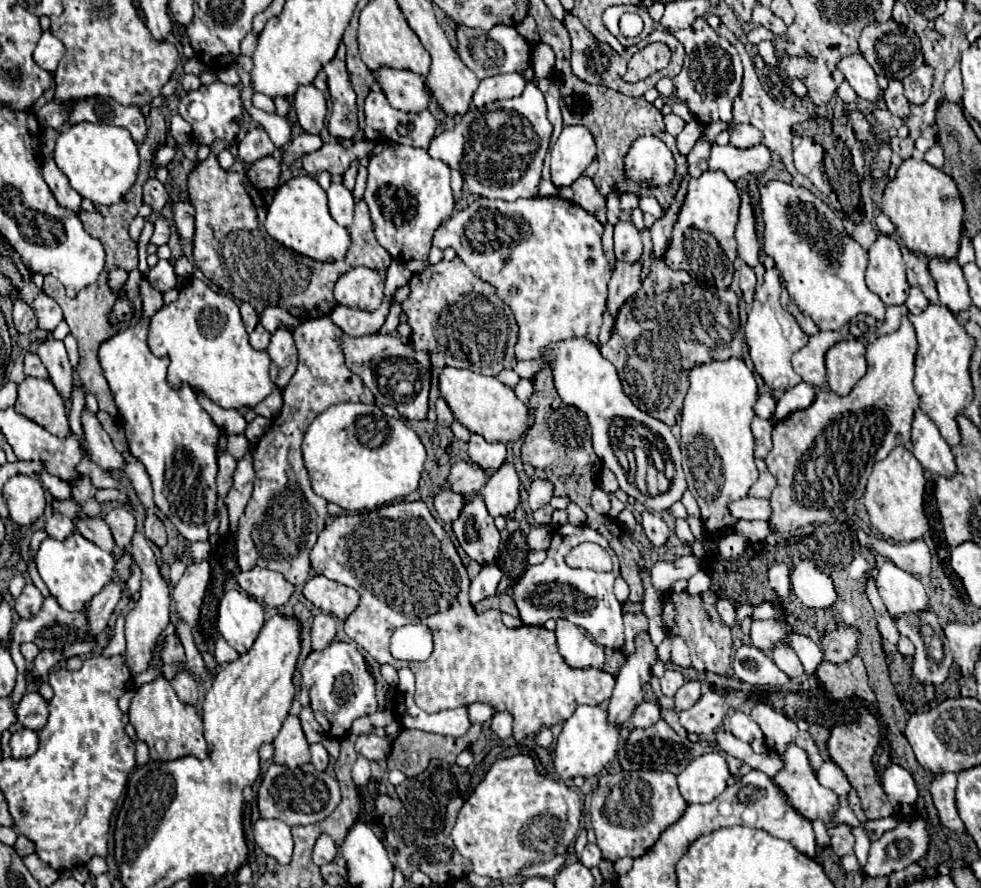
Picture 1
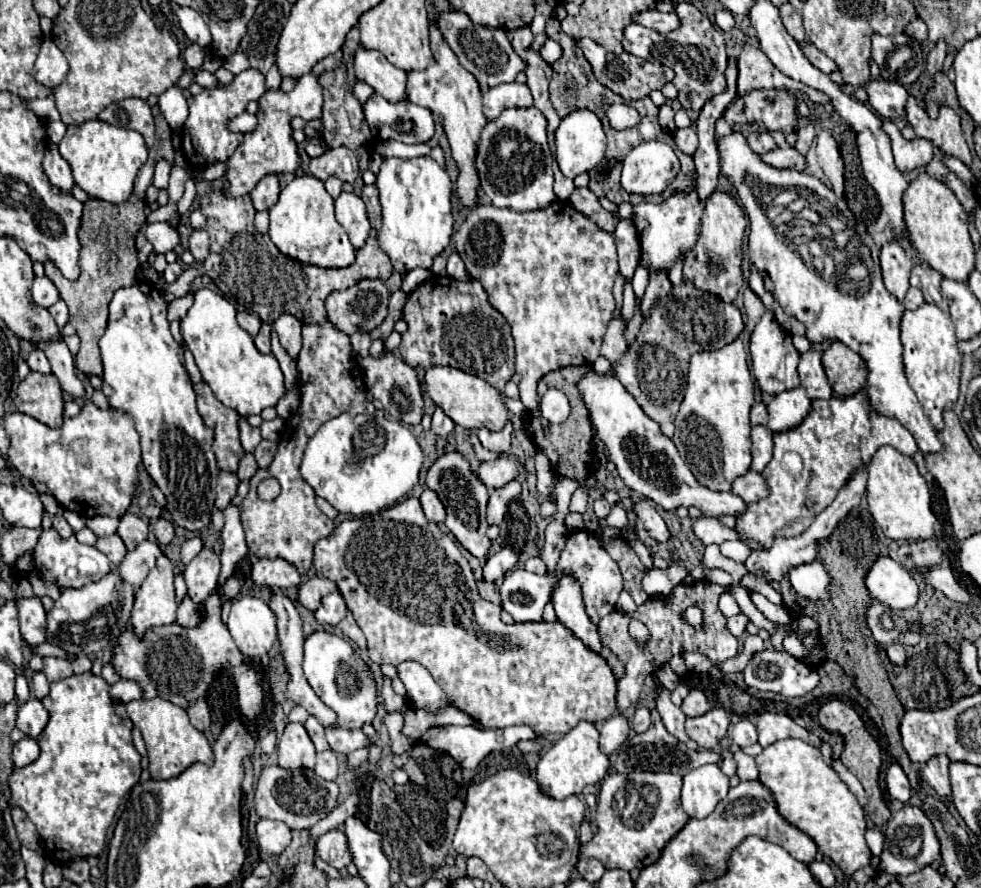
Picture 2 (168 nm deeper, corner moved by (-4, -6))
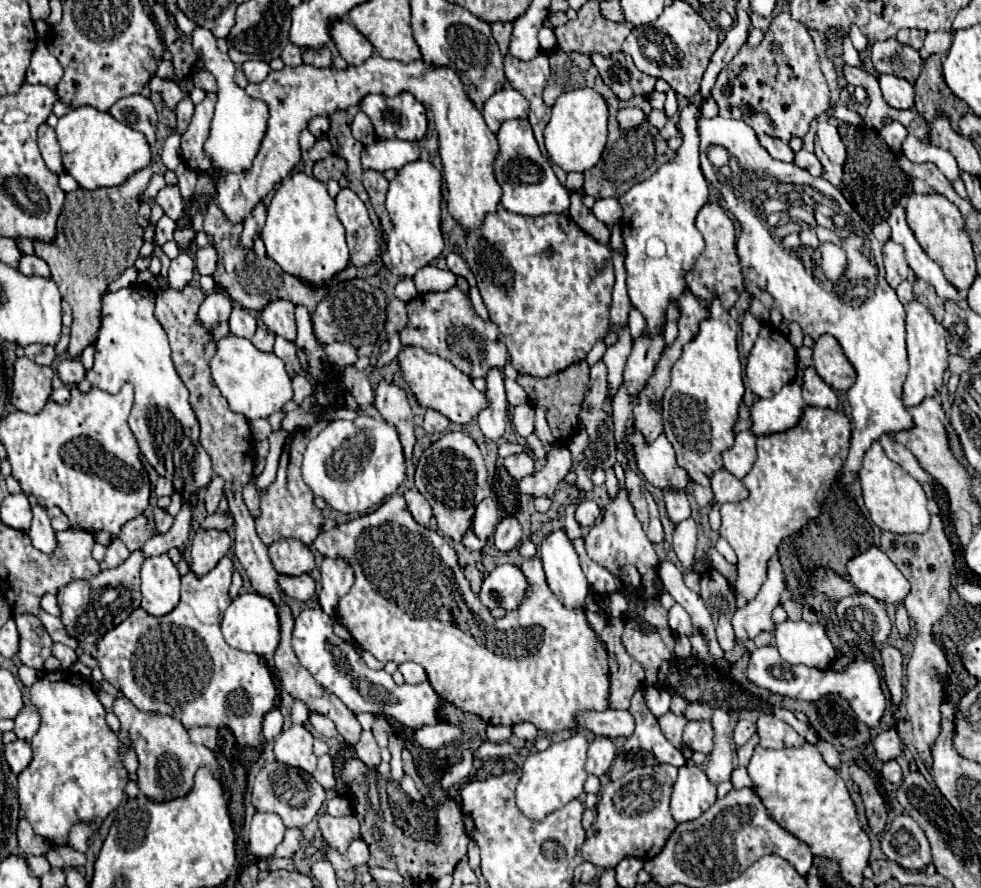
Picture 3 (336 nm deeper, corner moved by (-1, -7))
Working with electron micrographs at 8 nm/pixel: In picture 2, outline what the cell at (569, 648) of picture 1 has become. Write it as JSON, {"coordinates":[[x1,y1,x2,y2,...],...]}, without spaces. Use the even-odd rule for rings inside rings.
{"coordinates":[[563,576,559,580,559,586,553,594,553,608,557,614,557,620,573,632,575,638,579,638,589,650,601,652,601,638,597,632,597,626,591,624,583,610,583,596,579,590,579,584,571,576]]}

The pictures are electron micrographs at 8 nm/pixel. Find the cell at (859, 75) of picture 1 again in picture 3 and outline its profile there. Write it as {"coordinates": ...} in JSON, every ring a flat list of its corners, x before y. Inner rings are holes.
{"coordinates":[[880,75,880,89,884,99,896,109,910,109,914,107,914,87,896,75]]}

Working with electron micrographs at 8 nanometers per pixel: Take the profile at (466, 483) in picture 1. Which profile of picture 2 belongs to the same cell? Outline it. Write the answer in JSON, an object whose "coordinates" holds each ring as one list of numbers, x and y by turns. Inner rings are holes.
{"coordinates":[[501,456,493,462,481,462,481,466,475,470,475,474,489,490,493,490,493,488,501,488,507,482,511,482,513,478,517,478,519,468,513,458]]}

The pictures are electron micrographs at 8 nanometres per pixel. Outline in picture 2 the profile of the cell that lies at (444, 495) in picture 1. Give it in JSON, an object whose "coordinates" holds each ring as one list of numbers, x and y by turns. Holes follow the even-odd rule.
{"coordinates":[[425,488,419,500,421,500,423,512,425,512,425,516,427,516,429,520,433,520,433,522,437,522,437,524,445,522,445,516,447,516,447,514,445,514,445,506,443,506,443,502,439,500,439,496,437,496,431,488]]}

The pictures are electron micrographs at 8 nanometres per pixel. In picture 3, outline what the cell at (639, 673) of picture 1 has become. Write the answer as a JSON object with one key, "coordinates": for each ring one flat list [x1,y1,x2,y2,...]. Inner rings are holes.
{"coordinates":[[596,737,592,743,590,743,590,749,588,749,588,761,586,761,586,771,590,775,596,775,596,777,602,777,608,773,612,761,614,761,614,755,616,755,616,749,614,749,614,743,612,739,608,737]]}

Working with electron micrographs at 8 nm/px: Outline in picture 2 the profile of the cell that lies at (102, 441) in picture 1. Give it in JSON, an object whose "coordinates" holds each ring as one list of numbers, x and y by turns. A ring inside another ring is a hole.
{"coordinates":[[59,340,59,342,49,342,49,344,37,344,37,348,41,348,47,354,51,370,59,378,61,388,71,398,83,400,85,398,85,388,75,374,75,362,73,362,73,356,71,356,69,348,65,346,65,342]]}

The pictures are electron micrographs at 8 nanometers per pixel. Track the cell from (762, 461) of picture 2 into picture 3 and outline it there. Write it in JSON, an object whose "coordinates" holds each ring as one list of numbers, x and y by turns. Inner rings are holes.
{"coordinates":[[752,431,736,433,734,445,728,451,724,451,722,461,726,471,742,479,752,469,752,463,756,461,756,435,752,435]]}

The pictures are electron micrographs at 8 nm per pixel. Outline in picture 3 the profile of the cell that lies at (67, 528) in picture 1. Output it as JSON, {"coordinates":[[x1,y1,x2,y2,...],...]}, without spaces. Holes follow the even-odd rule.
{"coordinates":[[58,507,48,509,48,517,50,517,50,521,52,521,52,529,54,529,54,531,66,531,66,529,70,527,68,517,66,517]]}

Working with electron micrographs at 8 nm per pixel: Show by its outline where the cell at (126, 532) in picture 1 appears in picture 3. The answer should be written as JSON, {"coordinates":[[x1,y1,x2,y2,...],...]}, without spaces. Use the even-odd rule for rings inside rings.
{"coordinates":[[138,515,136,519,128,521,122,527,120,539,124,541,124,545,128,547,128,551,138,551,142,549,142,545,152,537,152,529,148,527,148,519,144,515]]}

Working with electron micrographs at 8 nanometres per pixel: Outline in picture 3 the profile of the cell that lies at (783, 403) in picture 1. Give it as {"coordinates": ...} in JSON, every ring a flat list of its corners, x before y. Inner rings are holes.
{"coordinates":[[792,381,784,385,774,397,758,399,750,407,750,419,752,419,750,431,756,437,788,431,798,423,804,407,806,403,802,399,802,387]]}

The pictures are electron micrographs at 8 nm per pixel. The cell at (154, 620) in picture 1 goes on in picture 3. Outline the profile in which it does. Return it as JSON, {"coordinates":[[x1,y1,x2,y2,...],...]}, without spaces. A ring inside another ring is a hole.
{"coordinates":[[168,555,148,557,142,567,142,607,150,615,168,615,180,601,180,573]]}

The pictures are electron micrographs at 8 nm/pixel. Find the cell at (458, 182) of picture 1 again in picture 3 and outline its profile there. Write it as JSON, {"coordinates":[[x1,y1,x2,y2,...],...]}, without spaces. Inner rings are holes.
{"coordinates":[[376,139,374,143,366,145,362,151,362,167,364,169,400,169,410,161,416,161,420,149,402,139]]}

